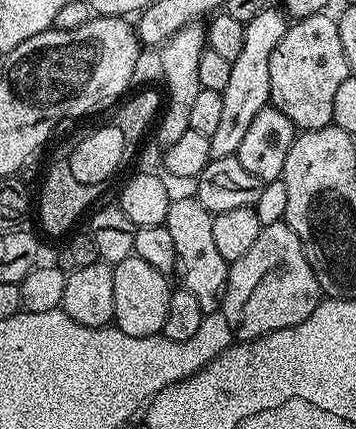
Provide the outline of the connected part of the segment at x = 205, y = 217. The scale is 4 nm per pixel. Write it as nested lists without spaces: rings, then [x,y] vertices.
[[[194,196],[173,199],[167,212],[165,228],[170,232],[174,248],[179,254],[180,270],[184,272],[184,288],[197,298],[203,315],[221,309],[221,299],[228,282],[229,263],[216,249],[213,239],[213,215]]]

